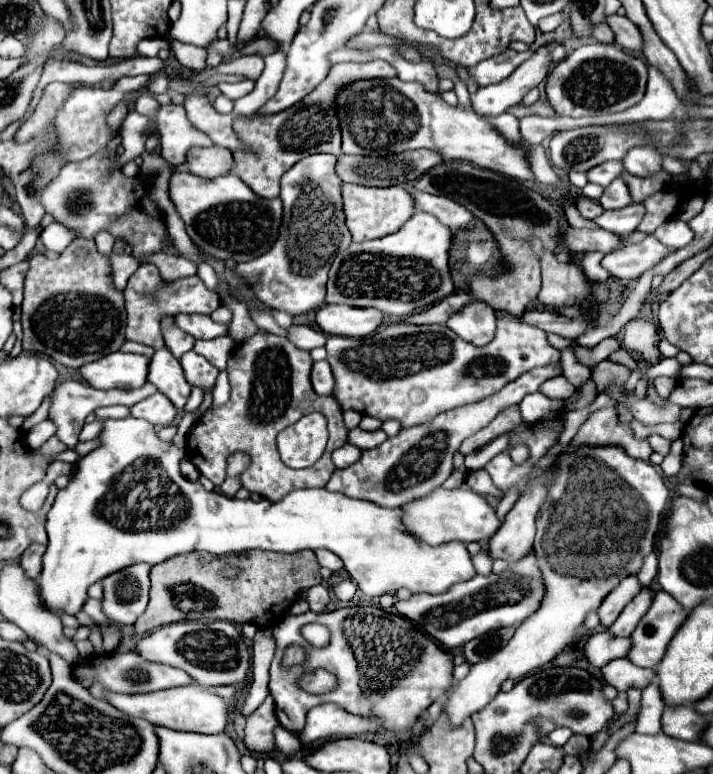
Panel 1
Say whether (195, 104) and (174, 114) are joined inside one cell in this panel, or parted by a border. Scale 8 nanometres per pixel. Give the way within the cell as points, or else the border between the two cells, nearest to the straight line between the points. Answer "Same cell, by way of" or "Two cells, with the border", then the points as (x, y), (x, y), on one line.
Two cells, with the border (183, 105), (192, 125), (200, 131), (206, 132), (213, 141), (213, 144)

